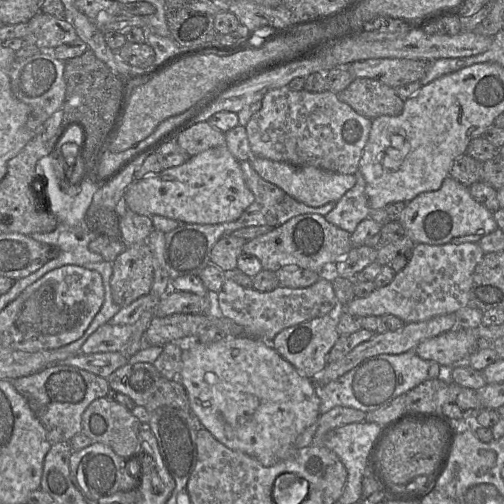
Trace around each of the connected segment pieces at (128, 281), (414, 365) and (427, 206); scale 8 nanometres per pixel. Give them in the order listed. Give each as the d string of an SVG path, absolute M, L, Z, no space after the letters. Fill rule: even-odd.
M147 242L127 246L112 263L113 301L121 308L151 291L153 255Z
M414 350L368 358L338 379L317 386L320 413L324 414L336 406L351 407L366 413L383 408L396 397L429 379L429 366L430 362L420 358Z
M451 176L444 179L438 190L421 193L410 202L407 202L398 222L406 229L415 244L424 243L430 245L479 242L483 236L498 228L493 213L472 198L469 187L462 185Z

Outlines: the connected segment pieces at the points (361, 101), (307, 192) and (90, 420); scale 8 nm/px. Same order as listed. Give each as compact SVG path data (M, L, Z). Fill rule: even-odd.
M354 78L350 85L337 95L340 101L370 120L380 116L397 116L404 106L404 101L397 95L396 89L371 78Z
M252 156L251 167L264 180L276 185L295 200L310 207L320 207L329 202L338 202L356 183L355 175L340 174L313 166L296 166Z
M106 397L94 400L82 415L82 433L94 443L103 443L126 460L137 457L141 452L139 432L142 424L125 406Z

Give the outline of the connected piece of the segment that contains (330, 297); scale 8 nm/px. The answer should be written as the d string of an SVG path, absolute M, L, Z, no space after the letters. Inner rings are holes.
M331 270L320 272L320 274L321 278L311 286L305 288L278 286L268 292L245 288L227 276L222 288L216 294L215 306L224 317L241 326L246 336L271 343L283 329L325 316L340 307L331 283L338 275L334 275Z

